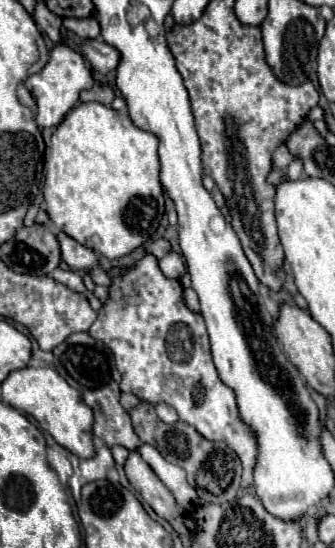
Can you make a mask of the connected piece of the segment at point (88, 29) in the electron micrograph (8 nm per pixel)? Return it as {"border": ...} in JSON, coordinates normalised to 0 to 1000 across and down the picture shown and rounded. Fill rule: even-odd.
{"border":[[[257,31],[257,35],[185,35],[185,46],[227,60],[239,71],[275,71],[299,64],[299,46],[281,31]]]}

